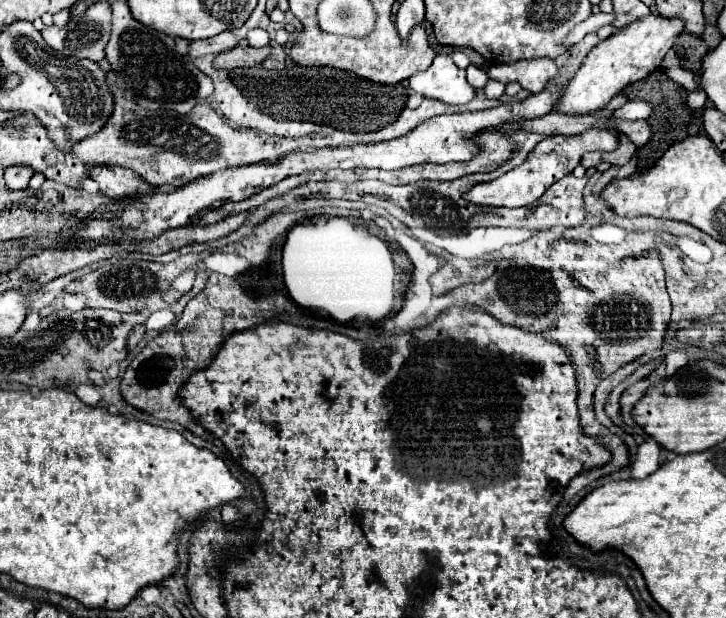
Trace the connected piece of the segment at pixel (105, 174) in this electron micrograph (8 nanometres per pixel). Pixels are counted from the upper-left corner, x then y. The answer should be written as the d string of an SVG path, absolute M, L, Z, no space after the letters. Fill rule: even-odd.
M106 165L106 167L96 167L92 169L92 179L98 181L100 191L106 193L112 199L124 199L124 197L134 197L140 195L142 189L146 191L158 191L158 187L148 185L144 179L136 177L132 171L118 167L118 165Z

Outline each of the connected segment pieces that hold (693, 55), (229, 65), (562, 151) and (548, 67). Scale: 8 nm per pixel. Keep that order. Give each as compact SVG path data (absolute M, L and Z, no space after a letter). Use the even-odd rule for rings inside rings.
M682 33L678 37L678 45L682 45L684 53L686 53L686 69L690 71L700 71L702 67L702 57L708 53L706 43L700 37L694 37L692 33Z
M234 47L230 51L220 53L214 59L214 67L216 69L236 69L236 67L256 67L262 65L264 59L272 53L272 47L262 47L262 49L254 49L254 47Z
M590 129L586 133L574 135L574 137L544 137L528 155L528 159L504 173L502 177L488 181L488 183L478 183L472 185L462 197L474 205L488 205L488 207L524 207L536 203L544 195L544 191L556 183L558 179L566 177L568 173L574 171L574 167L580 163L582 155L586 151L614 151L618 147L618 131L614 129Z
M532 59L532 61L516 61L506 65L494 65L488 69L488 77L500 83L518 81L526 91L540 93L544 91L556 77L558 67L552 59Z

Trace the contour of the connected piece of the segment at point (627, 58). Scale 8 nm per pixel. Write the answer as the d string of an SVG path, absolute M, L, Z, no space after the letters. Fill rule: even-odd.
M650 15L620 29L606 41L600 41L584 57L576 75L562 89L560 101L554 105L554 111L562 115L590 115L602 111L610 103L610 99L616 97L624 87L648 77L660 67L664 55L672 49L682 29L684 21L680 19L664 19L658 15Z

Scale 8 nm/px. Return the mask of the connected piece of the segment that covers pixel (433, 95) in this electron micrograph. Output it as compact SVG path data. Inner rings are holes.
M436 55L432 67L408 79L408 87L426 99L438 99L448 105L464 105L476 95L466 81L466 71L456 67L450 55Z

